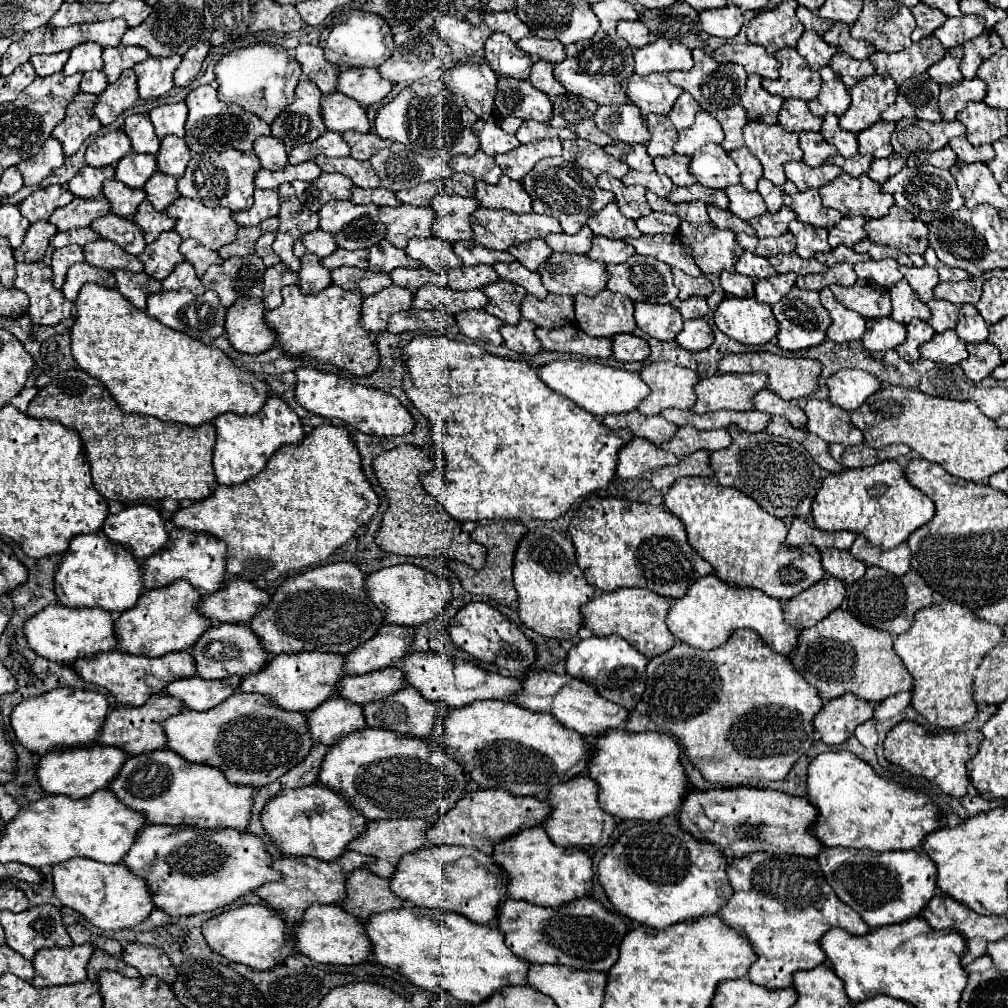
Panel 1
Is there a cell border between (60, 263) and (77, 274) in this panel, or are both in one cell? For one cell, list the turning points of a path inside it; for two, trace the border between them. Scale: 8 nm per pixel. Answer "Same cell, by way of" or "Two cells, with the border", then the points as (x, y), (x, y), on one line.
Two cells, with the border (61, 290), (64, 286), (68, 269), (72, 265), (75, 265), (76, 263), (83, 263), (85, 260)

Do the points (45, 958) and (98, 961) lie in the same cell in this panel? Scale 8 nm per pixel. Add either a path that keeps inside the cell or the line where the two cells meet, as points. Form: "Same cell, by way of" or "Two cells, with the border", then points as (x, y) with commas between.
Two cells, with the border (87, 980), (86, 967), (88, 966), (88, 961), (90, 960), (92, 953), (94, 953), (95, 948)

